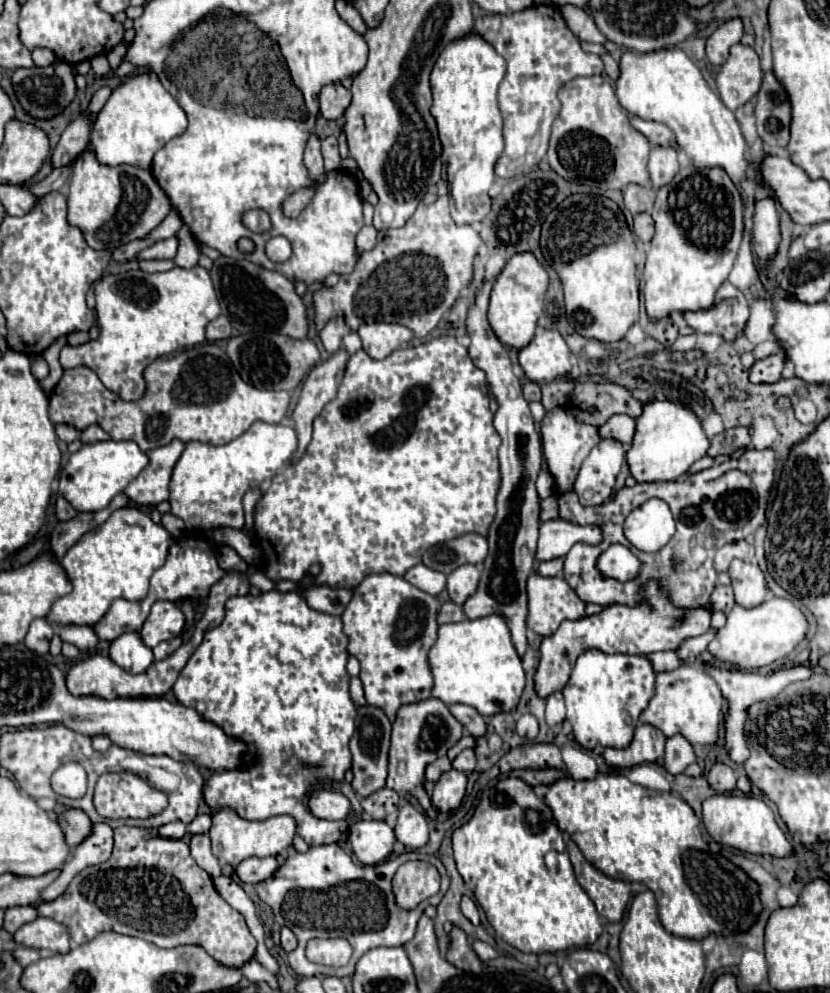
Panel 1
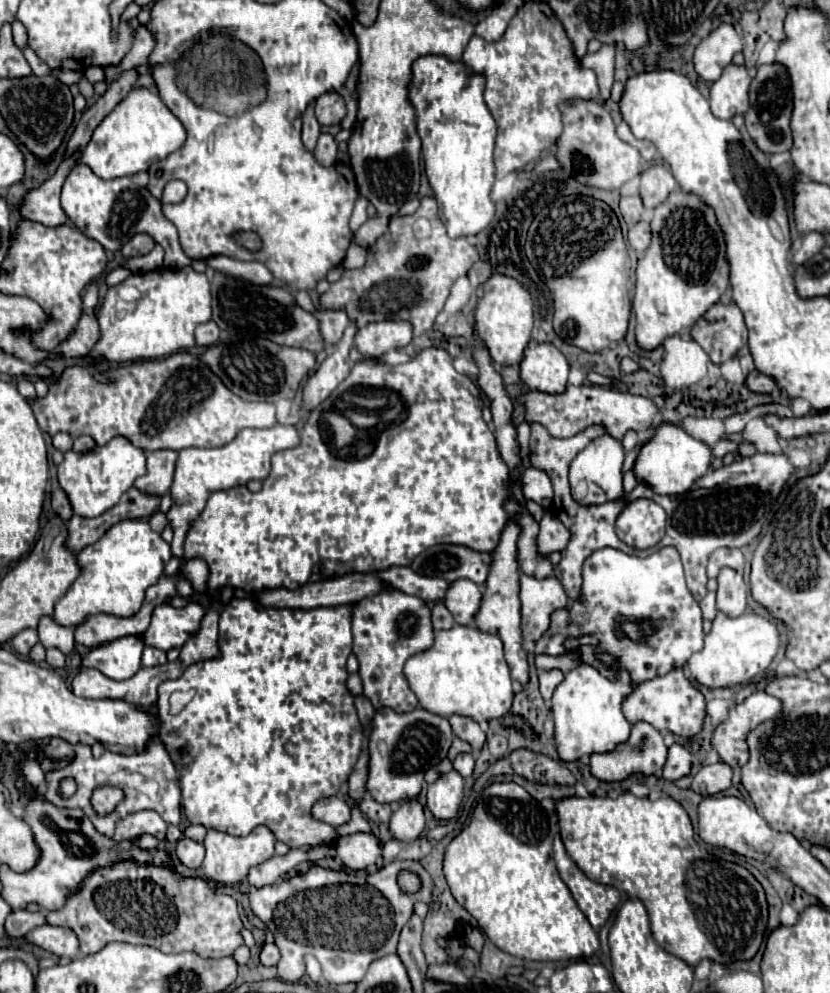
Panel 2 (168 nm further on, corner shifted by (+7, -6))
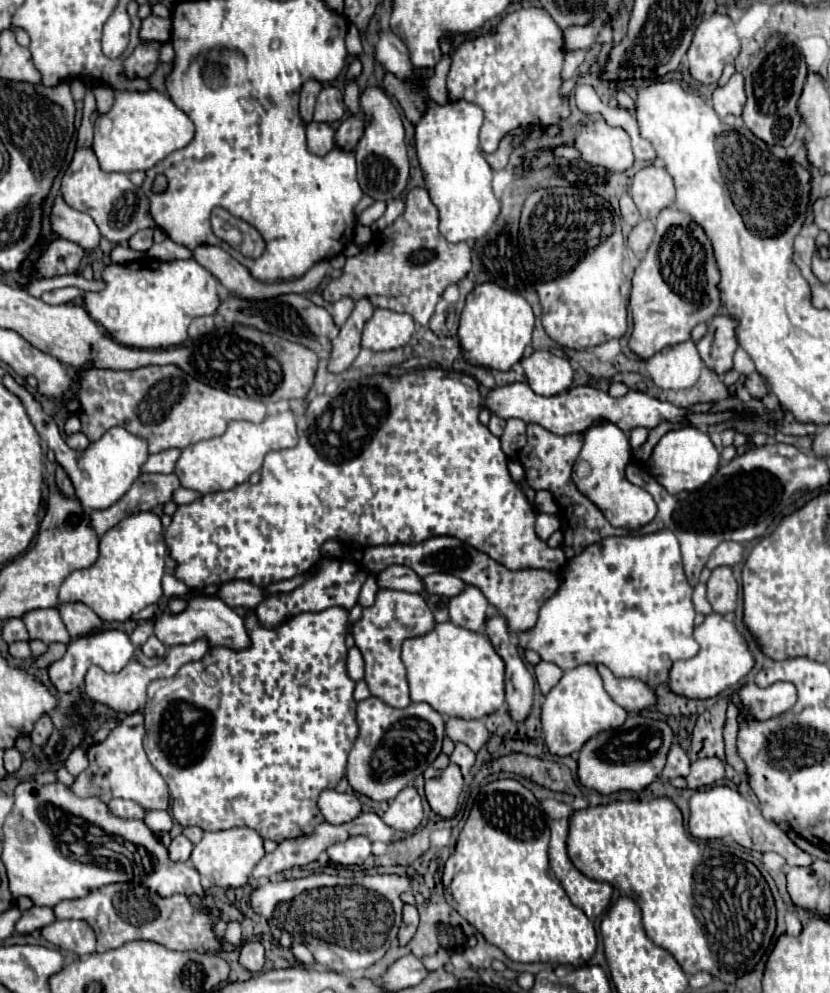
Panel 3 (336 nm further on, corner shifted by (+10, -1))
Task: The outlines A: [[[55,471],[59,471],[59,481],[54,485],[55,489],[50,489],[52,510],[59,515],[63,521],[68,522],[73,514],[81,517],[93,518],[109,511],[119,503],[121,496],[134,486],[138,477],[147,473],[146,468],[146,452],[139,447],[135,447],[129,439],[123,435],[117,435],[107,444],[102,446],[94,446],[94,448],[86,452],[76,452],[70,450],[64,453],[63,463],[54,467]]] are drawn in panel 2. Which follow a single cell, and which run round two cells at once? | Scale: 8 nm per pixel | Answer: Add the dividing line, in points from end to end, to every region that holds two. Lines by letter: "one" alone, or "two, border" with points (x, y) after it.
A: two, border (56, 484), (67, 495), (74, 513)

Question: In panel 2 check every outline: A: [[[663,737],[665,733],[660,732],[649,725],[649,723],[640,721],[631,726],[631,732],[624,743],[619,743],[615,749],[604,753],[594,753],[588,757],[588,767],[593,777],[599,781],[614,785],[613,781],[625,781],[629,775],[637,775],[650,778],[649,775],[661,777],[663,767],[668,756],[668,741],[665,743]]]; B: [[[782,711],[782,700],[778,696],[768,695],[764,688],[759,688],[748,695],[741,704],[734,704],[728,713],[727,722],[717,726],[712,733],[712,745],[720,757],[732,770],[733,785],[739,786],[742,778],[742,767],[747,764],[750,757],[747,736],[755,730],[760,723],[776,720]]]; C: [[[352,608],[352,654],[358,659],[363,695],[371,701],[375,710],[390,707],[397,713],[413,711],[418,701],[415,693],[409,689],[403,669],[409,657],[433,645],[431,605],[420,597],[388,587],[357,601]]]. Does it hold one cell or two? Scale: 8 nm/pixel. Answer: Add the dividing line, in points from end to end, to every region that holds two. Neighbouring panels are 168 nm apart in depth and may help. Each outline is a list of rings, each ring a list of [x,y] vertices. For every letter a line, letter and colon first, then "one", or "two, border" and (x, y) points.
A: one
B: one
C: one

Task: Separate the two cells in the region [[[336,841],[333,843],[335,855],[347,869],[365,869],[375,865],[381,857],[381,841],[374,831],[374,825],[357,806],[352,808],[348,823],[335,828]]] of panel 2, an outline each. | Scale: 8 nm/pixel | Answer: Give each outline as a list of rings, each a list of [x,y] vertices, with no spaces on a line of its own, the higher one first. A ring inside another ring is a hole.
[[[353,806],[352,816],[349,822],[335,828],[337,839],[343,836],[352,835],[352,833],[372,833],[372,831],[374,831],[373,823],[361,813],[357,806]]]
[[[375,831],[340,837],[332,846],[343,865],[353,869],[353,872],[357,872],[357,869],[367,871],[367,865],[375,865],[375,861],[381,857],[381,841]]]

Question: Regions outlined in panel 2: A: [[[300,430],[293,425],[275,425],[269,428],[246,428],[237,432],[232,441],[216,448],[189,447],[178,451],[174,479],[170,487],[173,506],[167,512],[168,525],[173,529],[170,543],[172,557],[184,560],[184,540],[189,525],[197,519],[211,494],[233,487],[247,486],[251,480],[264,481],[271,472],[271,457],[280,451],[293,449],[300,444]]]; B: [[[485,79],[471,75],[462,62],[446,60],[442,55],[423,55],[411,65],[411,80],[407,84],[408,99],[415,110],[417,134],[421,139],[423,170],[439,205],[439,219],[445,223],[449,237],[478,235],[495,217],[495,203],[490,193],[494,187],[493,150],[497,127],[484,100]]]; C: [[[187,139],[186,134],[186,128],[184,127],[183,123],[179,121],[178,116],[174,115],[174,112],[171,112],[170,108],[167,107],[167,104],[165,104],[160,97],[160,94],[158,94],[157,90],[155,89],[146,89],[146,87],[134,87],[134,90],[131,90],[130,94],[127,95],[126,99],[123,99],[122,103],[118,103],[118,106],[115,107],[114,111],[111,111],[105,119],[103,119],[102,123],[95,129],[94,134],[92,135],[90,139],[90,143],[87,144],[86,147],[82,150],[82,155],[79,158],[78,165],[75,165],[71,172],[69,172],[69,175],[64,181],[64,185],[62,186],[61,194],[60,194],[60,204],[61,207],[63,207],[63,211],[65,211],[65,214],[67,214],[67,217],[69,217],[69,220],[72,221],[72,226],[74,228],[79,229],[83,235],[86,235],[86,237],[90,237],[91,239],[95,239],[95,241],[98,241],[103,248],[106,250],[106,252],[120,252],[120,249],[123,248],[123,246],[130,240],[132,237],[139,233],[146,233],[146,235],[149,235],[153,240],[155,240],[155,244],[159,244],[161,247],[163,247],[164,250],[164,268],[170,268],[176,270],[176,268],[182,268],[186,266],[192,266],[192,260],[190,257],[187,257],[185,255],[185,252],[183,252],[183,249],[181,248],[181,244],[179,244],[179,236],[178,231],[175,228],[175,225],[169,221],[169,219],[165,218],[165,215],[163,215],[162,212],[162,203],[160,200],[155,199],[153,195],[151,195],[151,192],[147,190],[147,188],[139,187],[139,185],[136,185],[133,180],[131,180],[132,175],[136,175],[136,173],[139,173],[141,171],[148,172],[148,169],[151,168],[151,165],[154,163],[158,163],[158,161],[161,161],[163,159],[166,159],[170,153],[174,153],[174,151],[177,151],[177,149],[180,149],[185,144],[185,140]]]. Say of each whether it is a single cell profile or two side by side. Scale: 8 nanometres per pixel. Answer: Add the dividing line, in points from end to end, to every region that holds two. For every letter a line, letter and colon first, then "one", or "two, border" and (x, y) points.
A: one
B: one
C: two, border (78, 163), (85, 163), (102, 178), (130, 176)

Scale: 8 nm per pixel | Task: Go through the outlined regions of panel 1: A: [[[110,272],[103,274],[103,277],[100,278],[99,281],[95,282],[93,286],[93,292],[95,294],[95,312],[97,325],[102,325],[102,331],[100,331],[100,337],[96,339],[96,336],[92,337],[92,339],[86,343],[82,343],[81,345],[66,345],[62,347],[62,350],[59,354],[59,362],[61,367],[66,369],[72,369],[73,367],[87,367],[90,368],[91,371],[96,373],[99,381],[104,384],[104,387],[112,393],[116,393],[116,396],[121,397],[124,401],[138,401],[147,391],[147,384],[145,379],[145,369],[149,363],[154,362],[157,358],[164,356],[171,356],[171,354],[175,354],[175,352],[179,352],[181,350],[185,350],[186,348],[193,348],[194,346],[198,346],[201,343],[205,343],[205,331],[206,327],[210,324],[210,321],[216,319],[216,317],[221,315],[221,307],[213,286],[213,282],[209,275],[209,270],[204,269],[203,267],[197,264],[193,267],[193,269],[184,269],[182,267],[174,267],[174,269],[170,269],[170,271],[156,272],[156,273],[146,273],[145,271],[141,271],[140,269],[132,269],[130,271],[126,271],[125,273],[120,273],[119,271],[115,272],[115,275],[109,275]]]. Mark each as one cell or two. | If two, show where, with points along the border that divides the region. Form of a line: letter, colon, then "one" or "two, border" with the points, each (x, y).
A: one

